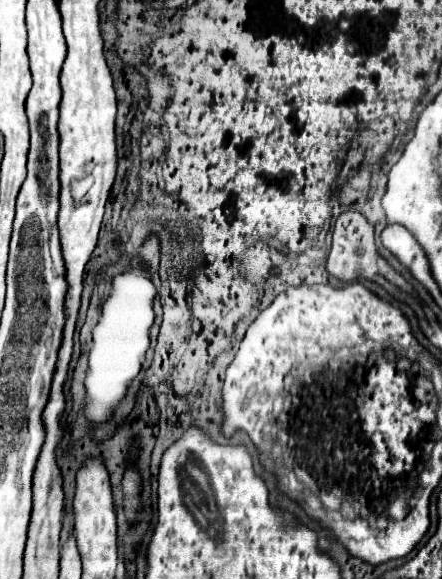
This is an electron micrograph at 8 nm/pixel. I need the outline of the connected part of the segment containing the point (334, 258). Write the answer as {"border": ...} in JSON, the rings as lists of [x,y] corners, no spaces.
{"border":[[[345,211],[337,217],[335,231],[333,231],[333,247],[327,257],[327,269],[331,275],[339,277],[341,281],[363,281],[373,279],[375,275],[385,275],[389,271],[389,263],[383,261],[383,257],[377,251],[375,243],[375,225],[359,211]]]}

